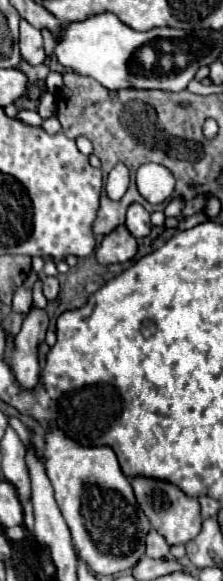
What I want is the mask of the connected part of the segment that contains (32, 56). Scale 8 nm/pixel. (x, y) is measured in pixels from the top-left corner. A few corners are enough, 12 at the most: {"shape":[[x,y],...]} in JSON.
{"shape":[[21,19],[19,47],[31,65],[45,59],[41,31]]}

